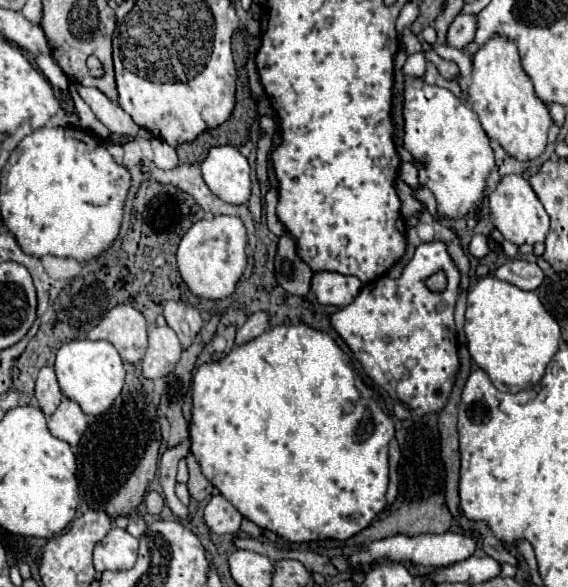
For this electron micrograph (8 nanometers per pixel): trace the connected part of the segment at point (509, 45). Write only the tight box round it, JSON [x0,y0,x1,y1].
[468,36,552,160]

